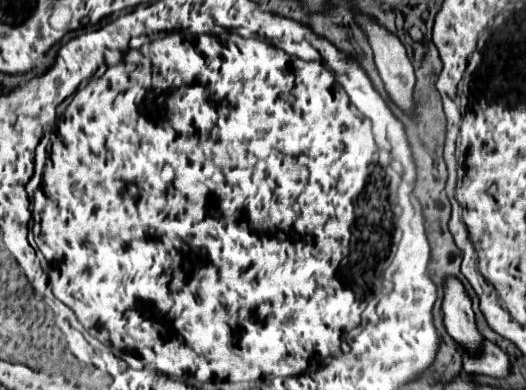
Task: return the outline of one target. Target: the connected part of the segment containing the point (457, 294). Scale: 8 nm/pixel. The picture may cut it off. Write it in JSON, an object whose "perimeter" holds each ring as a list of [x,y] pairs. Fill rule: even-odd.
{"perimeter":[[[456,276],[444,278],[444,302],[442,314],[448,334],[460,342],[466,350],[476,352],[484,336],[478,332],[472,312],[472,300],[464,288],[464,284]]]}

